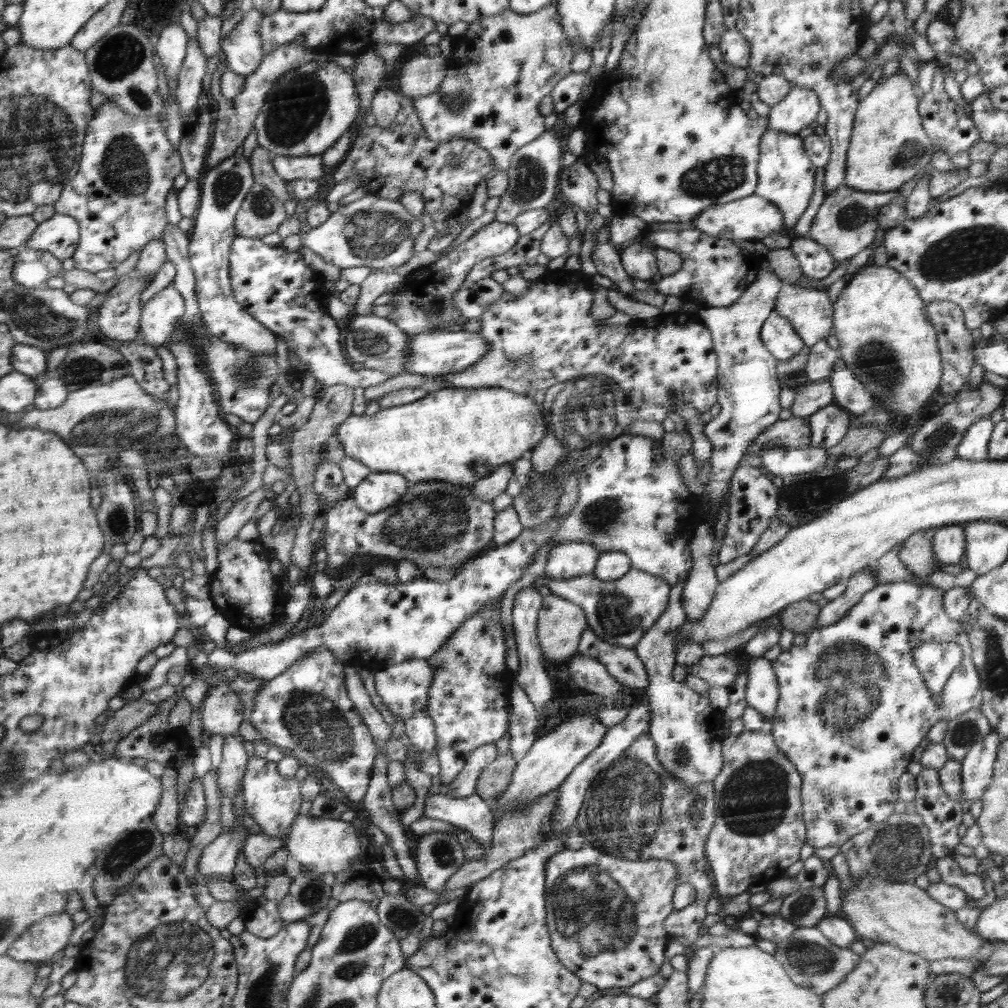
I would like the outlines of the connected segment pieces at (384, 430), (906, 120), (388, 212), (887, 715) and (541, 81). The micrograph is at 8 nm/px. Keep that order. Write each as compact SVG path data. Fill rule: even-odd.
M446 388L434 391L425 399L398 407L386 408L374 416L351 415L334 430L344 457L358 460L372 472L394 472L405 476L410 483L448 481L473 485L493 474L506 462L520 458L544 439L544 426L540 428L540 406L531 396L511 392L506 388Z
M900 72L878 81L873 90L862 98L858 107L857 120L853 124L852 142L846 156L845 184L859 192L891 192L900 189L912 180L930 161L933 143L925 131L924 118L920 116L915 85L910 78Z
M365 195L340 206L325 223L306 228L306 233L299 235L302 246L343 270L354 266L390 270L414 256L414 239L418 238L422 227L422 218L414 218L401 202Z
M894 581L882 582L872 587L864 596L856 603L846 614L838 620L824 626L824 628L814 628L807 633L807 640L800 646L792 645L790 649L782 651L774 660L773 666L776 672L777 680L780 682L780 698L777 702L777 711L769 723L768 731L773 735L779 749L789 757L790 761L795 763L798 774L802 776L802 816L804 822L808 825L809 844L814 848L822 848L824 846L838 846L844 844L854 835L861 834L862 831L868 830L876 823L889 818L890 814L894 814L896 802L898 802L898 790L900 778L908 768L907 765L912 760L914 748L919 746L920 741L929 734L936 724L942 721L950 721L956 719L958 715L964 715L965 712L982 707L985 702L984 684L980 677L980 672L973 664L972 654L973 645L968 642L968 633L960 632L959 620L951 619L944 612L944 590L933 586L927 586L922 582ZM926 641L949 642L961 649L963 656L960 665L953 671L953 674L946 679L944 687L942 687L942 701L940 704L932 703L932 692L926 686L924 679L921 677L914 661L914 648L921 646Z
M550 3L548 7L530 14L506 9L501 14L469 23L466 32L453 39L453 50L447 58L448 69L442 85L434 93L412 97L412 101L430 138L476 141L493 157L495 173L507 171L518 150L545 134L545 116L540 114L538 106L542 98L552 92L556 83L570 74L570 63L577 51L569 42L556 4Z

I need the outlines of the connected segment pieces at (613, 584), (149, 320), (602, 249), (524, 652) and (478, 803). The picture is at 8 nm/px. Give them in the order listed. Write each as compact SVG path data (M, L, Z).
M632 568L628 574L613 581L598 580L593 574L568 580L550 580L546 574L542 574L534 582L537 580L547 586L552 595L580 604L594 634L604 642L613 643L619 651L638 646L649 628L664 614L669 606L669 595L672 594L672 586L668 581L637 568Z
M168 285L156 293L144 306L142 337L150 345L165 346L176 330L176 322L187 311L184 295L174 286Z
M610 243L596 245L592 252L592 262L596 266L598 274L610 278L617 290L623 293L628 299L634 300L634 286L629 274L624 270L621 263L619 251Z
M525 587L516 594L512 609L513 630L520 661L520 672L517 674L518 686L526 692L528 700L538 711L547 708L547 702L551 701L554 695L554 684L545 670L541 645L537 637L538 615L543 602L544 598L536 589Z
M440 792L426 797L424 816L450 822L466 830L488 851L493 846L495 818L487 800L476 793L460 798Z

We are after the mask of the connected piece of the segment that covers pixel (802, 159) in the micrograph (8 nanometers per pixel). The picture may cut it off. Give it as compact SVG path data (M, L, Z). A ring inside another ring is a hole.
M772 128L761 139L760 166L757 167L757 175L760 182L757 184L755 194L762 196L776 204L785 214L785 227L793 227L798 218L808 208L812 194L814 194L814 176L816 168L806 155L803 147L803 139L798 134L786 134L786 132L774 132Z

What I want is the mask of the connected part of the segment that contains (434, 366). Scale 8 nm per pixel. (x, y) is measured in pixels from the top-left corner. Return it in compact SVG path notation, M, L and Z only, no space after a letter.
M440 329L408 336L410 338L410 359L406 359L406 370L415 376L440 375L466 370L466 367L473 366L478 359L482 359L486 351L490 351L488 340L482 340L482 336L478 336L478 333L464 329L457 332Z

